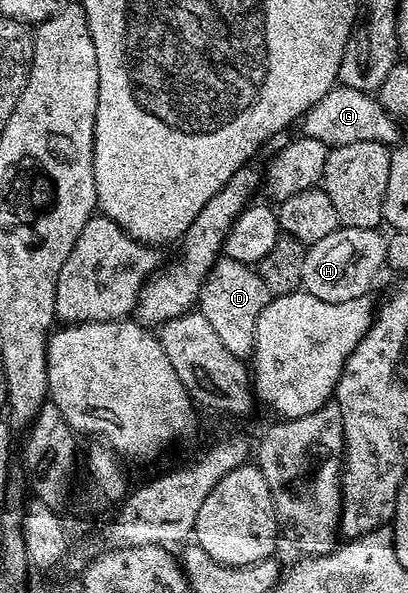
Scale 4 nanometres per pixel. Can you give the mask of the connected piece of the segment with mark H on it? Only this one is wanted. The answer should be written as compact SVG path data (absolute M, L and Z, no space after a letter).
M346 225L326 235L326 239L318 239L306 255L303 288L326 303L346 303L346 299L365 296L388 259L388 237L382 234L380 229Z

